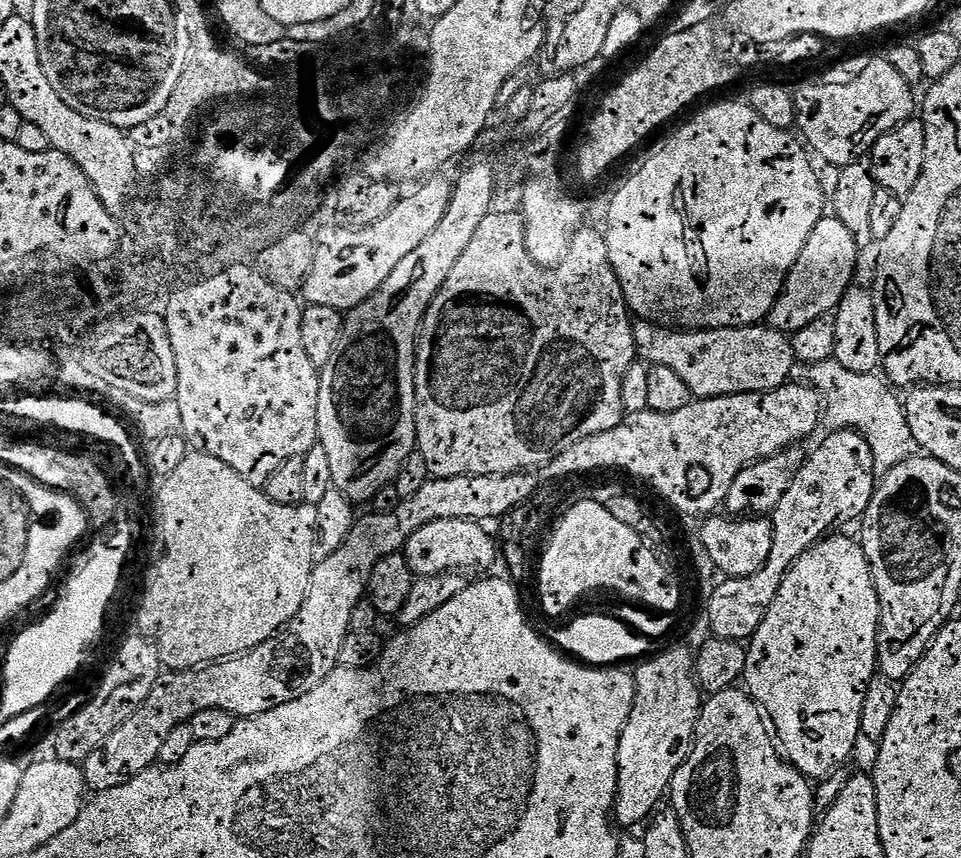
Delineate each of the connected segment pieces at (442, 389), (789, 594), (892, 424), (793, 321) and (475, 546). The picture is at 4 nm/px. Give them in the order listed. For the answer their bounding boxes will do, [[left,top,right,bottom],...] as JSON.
[[416,210,638,480],[742,538,880,782],[789,358,917,473],[767,214,858,334],[402,518,498,576]]

